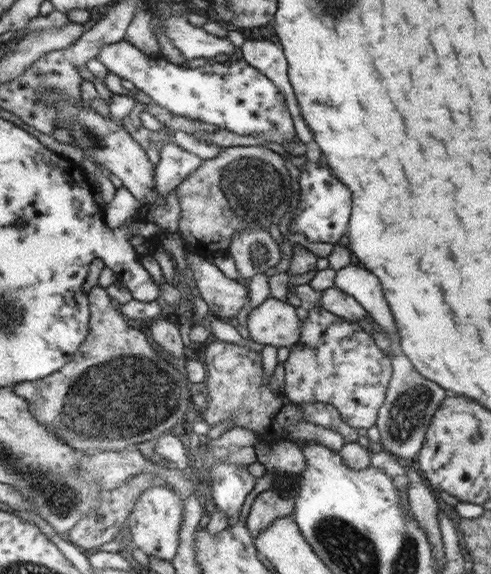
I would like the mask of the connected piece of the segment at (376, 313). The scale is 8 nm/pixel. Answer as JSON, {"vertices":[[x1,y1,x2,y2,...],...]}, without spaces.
{"vertices":[[350,265,336,272,334,287,354,297,366,313,371,323,377,323,388,334,391,339,391,350,393,355,400,353,399,339,392,309,389,308,382,285,373,273,362,266]]}

